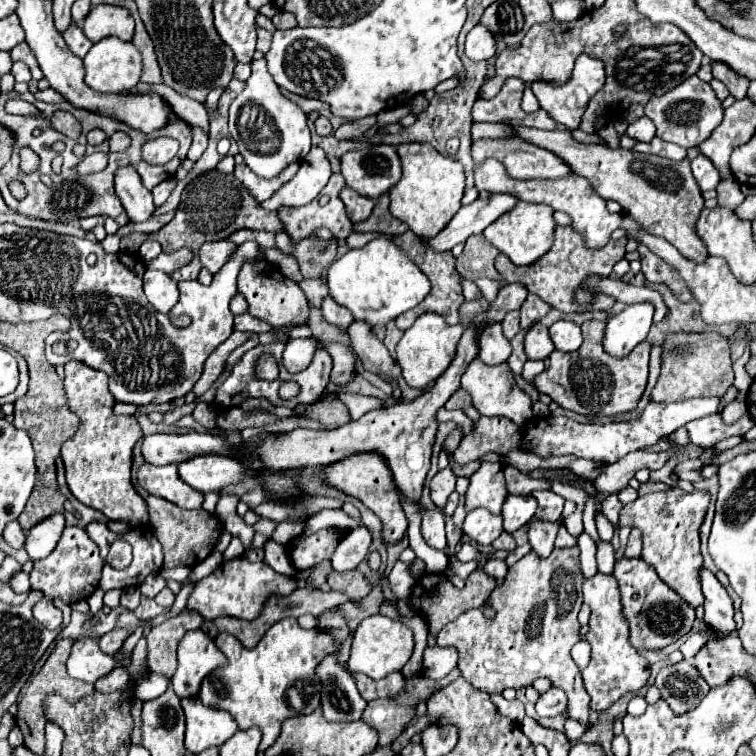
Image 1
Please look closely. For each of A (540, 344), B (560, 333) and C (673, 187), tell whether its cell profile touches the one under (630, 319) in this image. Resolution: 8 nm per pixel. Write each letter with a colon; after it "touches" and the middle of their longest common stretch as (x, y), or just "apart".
A: apart
B: apart
C: apart

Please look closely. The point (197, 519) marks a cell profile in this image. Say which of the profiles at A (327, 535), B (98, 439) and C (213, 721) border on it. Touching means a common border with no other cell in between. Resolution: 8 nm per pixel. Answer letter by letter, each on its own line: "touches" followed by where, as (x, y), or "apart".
A: apart
B: touches (148, 512)
C: apart

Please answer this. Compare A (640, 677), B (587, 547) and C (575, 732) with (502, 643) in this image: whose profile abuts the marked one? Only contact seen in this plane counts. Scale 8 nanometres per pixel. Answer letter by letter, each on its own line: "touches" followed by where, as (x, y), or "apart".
A: touches (585, 689)
B: touches (580, 566)
C: touches (578, 720)

